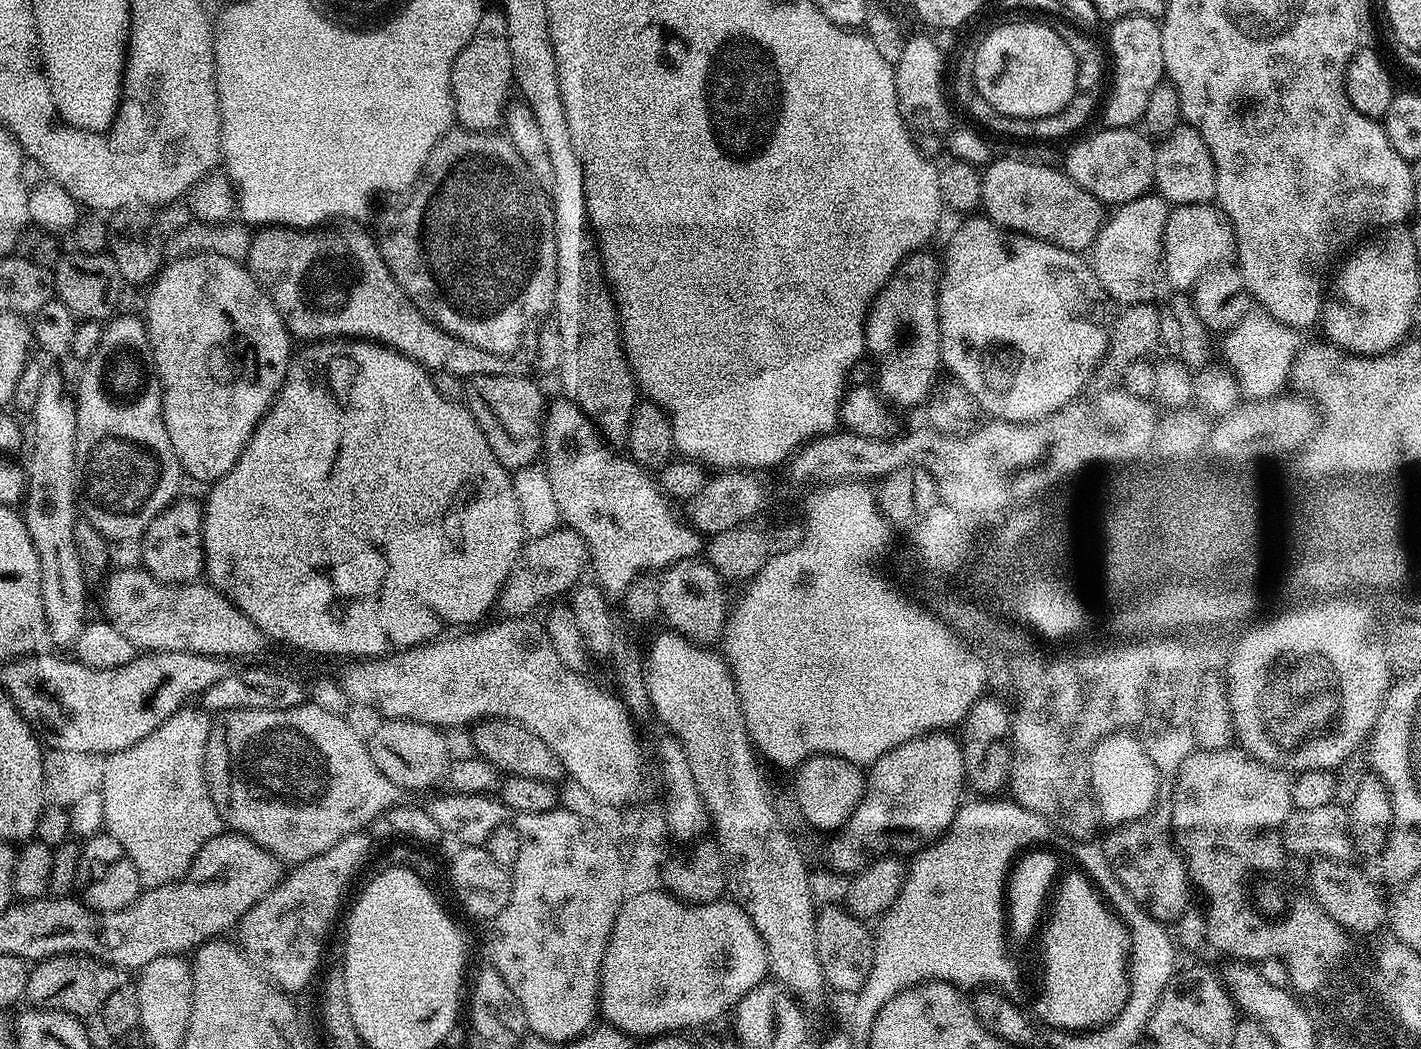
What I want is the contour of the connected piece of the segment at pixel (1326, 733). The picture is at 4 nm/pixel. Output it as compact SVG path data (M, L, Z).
M1352 601L1336 602L1332 606L1315 607L1314 609L1298 609L1285 611L1284 616L1276 616L1265 624L1257 623L1247 633L1235 641L1236 649L1228 660L1226 667L1226 683L1228 685L1228 701L1234 718L1234 730L1239 747L1258 758L1263 764L1271 768L1283 768L1289 774L1299 774L1306 770L1333 770L1340 767L1346 758L1357 755L1362 745L1371 737L1372 729L1376 727L1376 719L1384 705L1384 698L1394 680L1394 672L1388 662L1386 646L1384 645L1384 628L1376 621L1372 608L1363 604L1354 604Z

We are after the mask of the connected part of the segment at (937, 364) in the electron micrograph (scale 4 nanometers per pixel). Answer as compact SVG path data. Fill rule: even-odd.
M928 250L913 252L896 267L896 272L886 282L884 289L872 299L872 307L868 310L868 321L864 323L864 347L874 365L874 384L889 405L897 409L912 408L915 404L923 405L928 399L928 393L937 383L936 371L941 371L942 368L936 297L941 271L937 257L935 260Z

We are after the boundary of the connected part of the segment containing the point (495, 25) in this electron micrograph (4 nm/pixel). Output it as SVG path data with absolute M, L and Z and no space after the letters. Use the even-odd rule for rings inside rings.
M481 11L478 26L474 26L474 34L470 38L470 42L466 42L466 46L458 54L458 58L454 58L454 66L450 70L450 86L452 87L452 111L455 123L459 127L465 128L468 132L495 133L503 125L504 110L510 100L508 91L511 93L514 88L510 38L503 11Z

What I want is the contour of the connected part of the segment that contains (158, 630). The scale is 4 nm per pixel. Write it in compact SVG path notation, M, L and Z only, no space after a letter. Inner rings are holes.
M143 567L120 568L109 571L104 584L104 613L103 619L118 630L123 637L128 638L137 650L150 652L193 652L207 656L256 656L266 645L263 632L254 626L254 622L246 613L232 605L228 597L223 596L217 588L207 582L191 584L161 584L154 579Z

